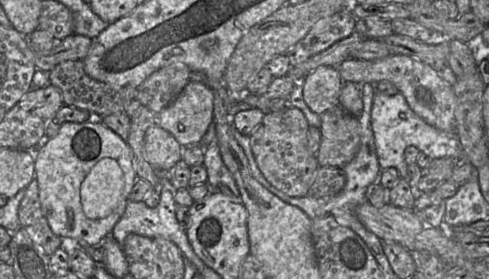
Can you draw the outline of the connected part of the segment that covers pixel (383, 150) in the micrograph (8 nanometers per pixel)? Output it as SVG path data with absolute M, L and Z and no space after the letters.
M400 92L393 96L375 93L371 111L371 126L381 170L394 167L400 178L406 179L407 177L408 165L404 159L404 152L408 146L415 146L430 159L465 158L457 133L455 131L442 131L429 125L409 107L405 97Z

